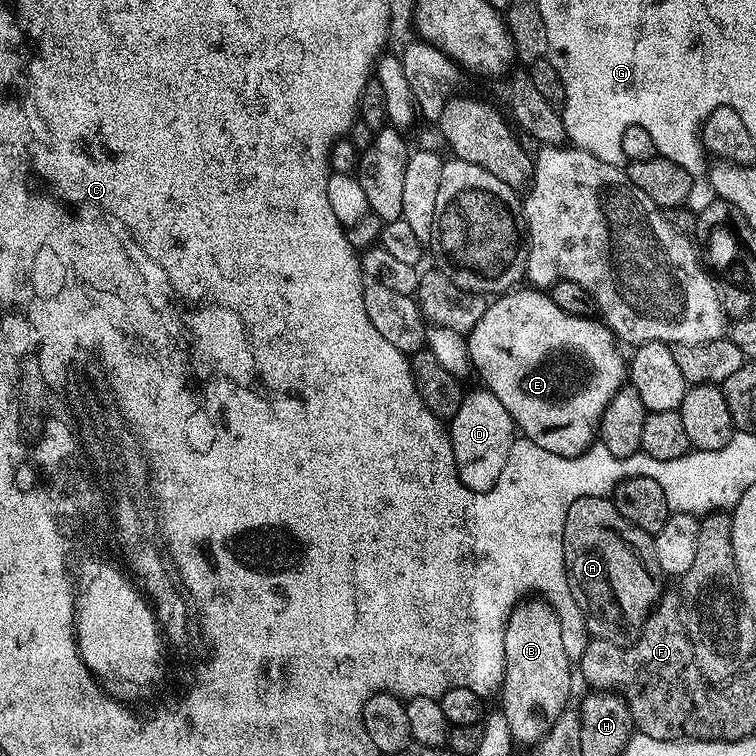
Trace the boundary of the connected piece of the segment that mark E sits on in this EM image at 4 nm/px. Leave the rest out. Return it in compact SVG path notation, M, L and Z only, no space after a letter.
M520 286L515 290L497 295L489 303L486 314L482 314L482 318L478 318L478 326L474 326L474 330L467 333L472 366L475 375L477 377L480 375L484 379L483 387L492 392L494 398L498 398L498 402L502 402L502 406L506 406L506 414L510 414L510 418L522 433L523 439L542 446L542 450L550 450L550 454L581 456L583 452L587 452L597 439L600 419L610 402L610 398L614 398L616 391L625 387L626 384L626 356L620 353L621 345L618 343L617 336L614 335L612 329L608 327L603 319L595 318L596 320L591 320L591 318L592 316L588 314L576 315L562 310L562 307L551 300L547 291L537 290L531 286Z

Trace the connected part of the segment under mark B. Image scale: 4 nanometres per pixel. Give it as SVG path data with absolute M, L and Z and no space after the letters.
M528 598L517 604L510 614L504 631L504 683L498 693L499 707L510 726L510 734L517 745L539 745L544 735L558 722L558 718L570 707L574 664L570 654L562 646L562 626L559 615L542 598Z

